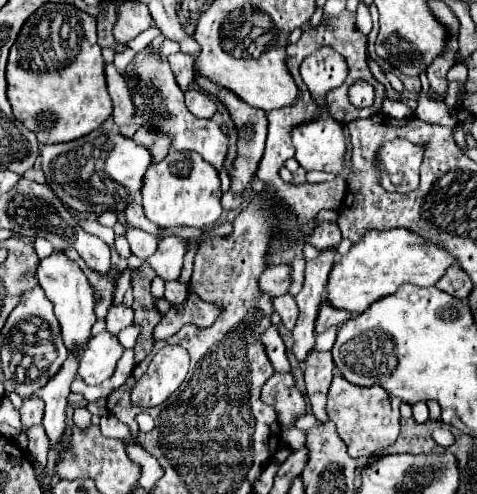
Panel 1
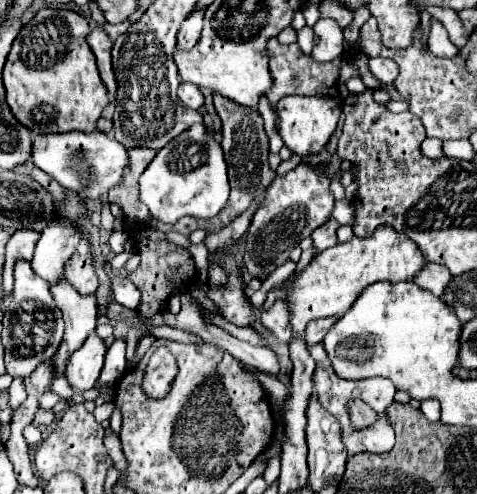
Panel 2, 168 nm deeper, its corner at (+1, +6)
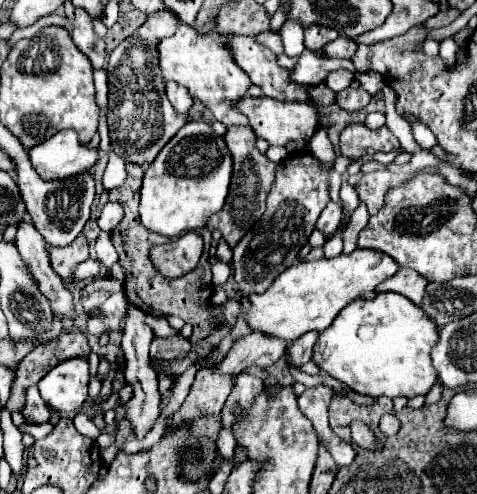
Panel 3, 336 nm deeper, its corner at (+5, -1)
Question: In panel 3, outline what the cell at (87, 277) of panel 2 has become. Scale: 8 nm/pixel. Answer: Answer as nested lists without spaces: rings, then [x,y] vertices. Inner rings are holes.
[[[80,233],[68,247],[48,247],[48,253],[50,253],[50,263],[52,263],[52,269],[62,277],[62,279],[68,279],[72,269],[88,259],[88,241],[86,237]]]

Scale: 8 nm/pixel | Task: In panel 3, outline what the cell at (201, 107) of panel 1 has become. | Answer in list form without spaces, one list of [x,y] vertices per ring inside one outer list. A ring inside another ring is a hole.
[[[164,83],[166,85],[166,95],[168,95],[168,101],[172,103],[172,107],[178,111],[178,113],[188,113],[190,107],[192,107],[192,97],[188,95],[186,87],[180,87],[178,83]]]

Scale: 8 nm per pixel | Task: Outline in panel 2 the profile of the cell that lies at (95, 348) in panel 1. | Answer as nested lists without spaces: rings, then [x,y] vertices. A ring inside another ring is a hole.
[[[92,332],[86,338],[86,342],[82,344],[82,348],[78,348],[72,354],[64,376],[68,378],[68,382],[74,390],[84,392],[84,390],[94,388],[94,384],[102,372],[106,352],[108,352],[106,342],[96,332]]]

